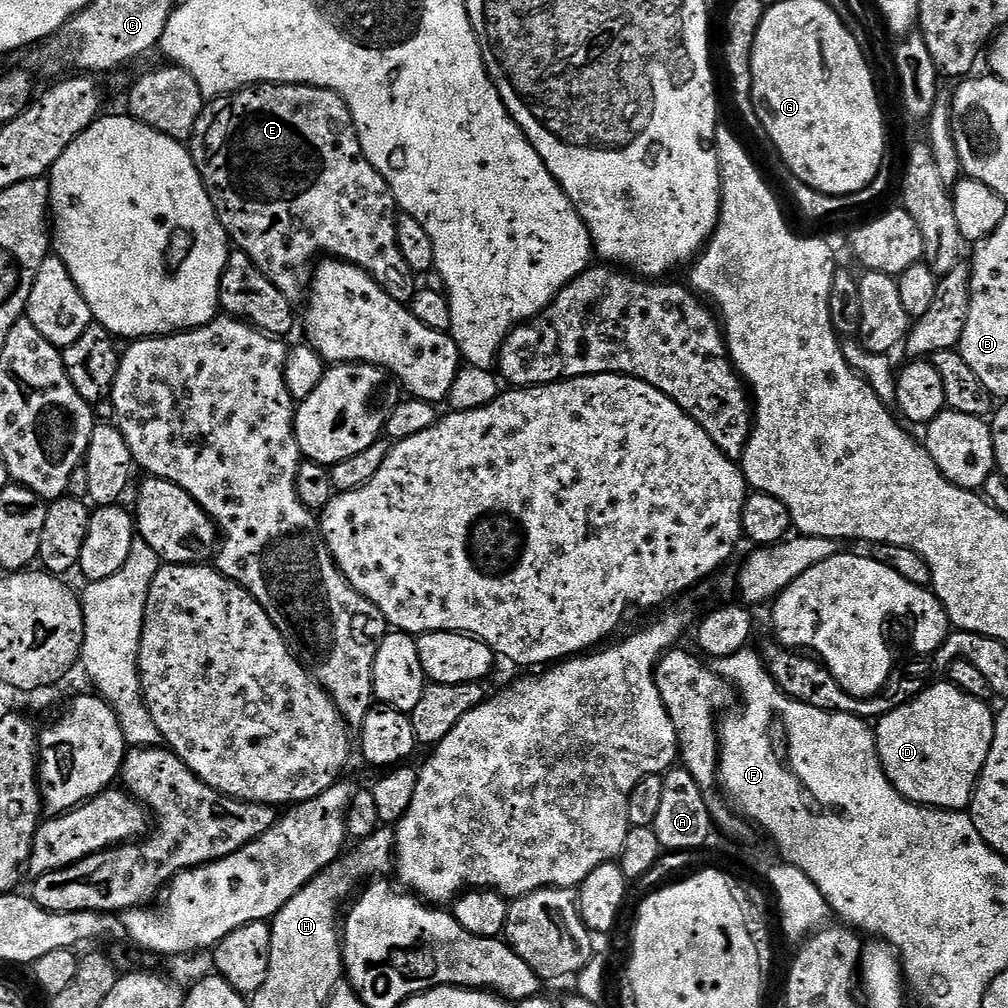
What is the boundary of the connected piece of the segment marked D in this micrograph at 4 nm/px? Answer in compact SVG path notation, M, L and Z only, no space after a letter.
M951 682L943 683L929 683L913 700L879 717L874 728L876 752L890 782L907 800L926 804L929 808L964 810L969 807L968 803L973 803L976 785L996 740L996 712L988 709L987 699L979 700Z

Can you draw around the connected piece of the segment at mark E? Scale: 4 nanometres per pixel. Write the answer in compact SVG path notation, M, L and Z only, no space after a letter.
M253 84L241 88L238 92L221 94L205 103L202 114L194 126L190 151L198 174L210 194L210 202L226 230L229 241L239 251L246 253L254 262L254 266L258 266L258 270L262 270L262 274L266 274L266 278L270 278L270 282L274 282L274 286L278 286L278 290L282 290L282 294L286 294L288 300L299 302L305 299L312 283L313 269L310 265L317 259L316 252L324 252L320 254L358 265L364 272L373 276L399 304L407 305L414 298L418 287L418 276L410 270L410 266L406 266L406 258L402 258L402 250L398 250L396 199L386 178L382 178L380 171L364 157L350 110L338 94L309 84Z

